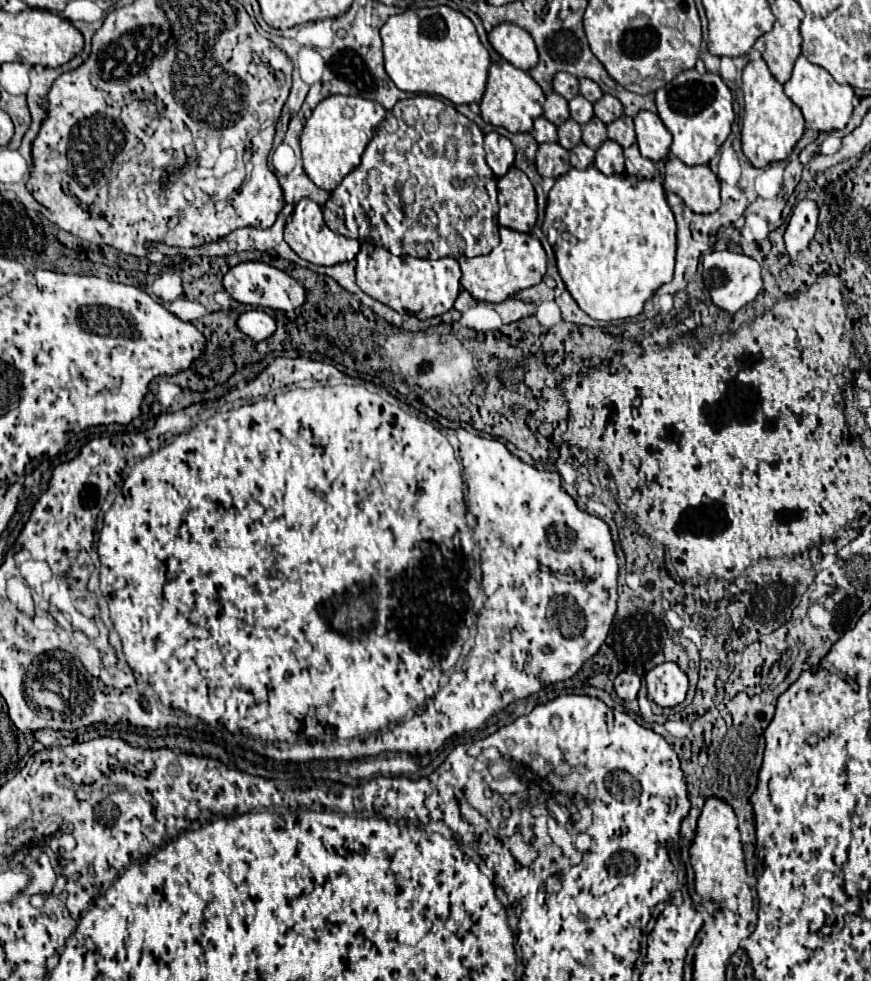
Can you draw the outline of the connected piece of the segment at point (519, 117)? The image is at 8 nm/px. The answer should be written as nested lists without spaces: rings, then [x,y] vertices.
[[[507,60],[495,62],[489,68],[487,90],[481,100],[481,118],[493,126],[503,126],[511,134],[515,132],[529,132],[533,128],[533,120],[543,114],[545,94],[541,86],[523,70],[515,68]]]

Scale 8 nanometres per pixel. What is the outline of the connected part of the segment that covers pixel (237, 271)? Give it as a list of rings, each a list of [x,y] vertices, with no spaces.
[[[243,262],[231,268],[223,276],[223,288],[229,292],[231,298],[235,298],[241,304],[251,304],[251,306],[261,306],[261,308],[271,308],[271,310],[295,310],[303,306],[305,302],[305,290],[303,286],[289,276],[283,270],[277,270],[269,264],[263,262]]]

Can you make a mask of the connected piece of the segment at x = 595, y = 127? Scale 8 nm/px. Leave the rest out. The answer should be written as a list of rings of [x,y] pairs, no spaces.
[[[593,116],[591,122],[583,126],[583,144],[591,146],[591,150],[597,150],[605,140],[607,140],[607,126],[597,116]]]

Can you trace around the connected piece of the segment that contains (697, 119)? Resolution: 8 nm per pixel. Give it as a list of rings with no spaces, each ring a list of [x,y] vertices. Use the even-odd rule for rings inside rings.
[[[695,68],[681,72],[675,80],[667,82],[663,88],[655,92],[657,114],[673,134],[671,154],[677,156],[687,166],[709,164],[709,160],[717,154],[721,144],[727,140],[733,124],[733,96],[725,86],[719,74],[699,74]]]

